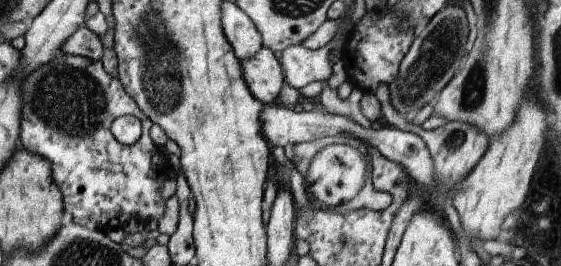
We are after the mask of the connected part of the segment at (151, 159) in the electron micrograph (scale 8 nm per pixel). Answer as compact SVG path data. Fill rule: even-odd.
M59 53L48 64L30 72L22 88L22 118L20 138L24 148L32 154L46 158L52 166L52 178L60 189L66 212L72 214L75 222L86 227L102 225L105 231L124 228L133 218L152 219L157 223L166 206L162 198L164 182L162 164L156 162L161 149L150 139L153 122L138 108L138 105L124 90L119 76L110 76L101 60L92 60L80 55ZM132 115L140 119L141 137L136 144L120 144L112 134L111 126L116 118Z

